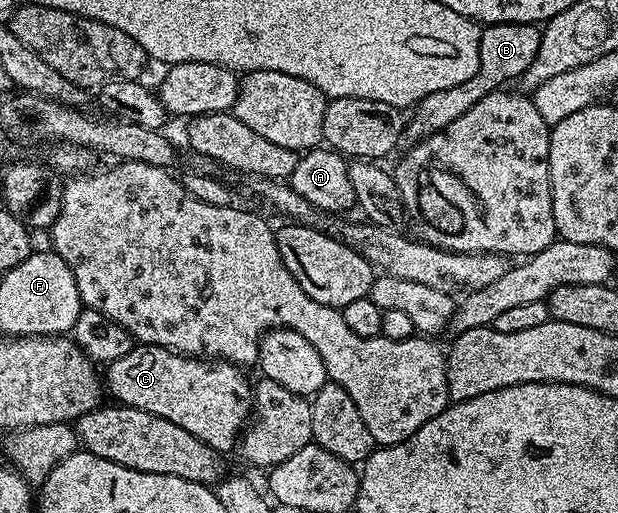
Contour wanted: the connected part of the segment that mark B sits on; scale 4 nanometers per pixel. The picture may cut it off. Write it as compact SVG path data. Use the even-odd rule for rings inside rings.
M500 23L499 25L487 25L482 29L482 38L478 48L478 74L472 80L466 80L456 87L444 88L442 91L434 91L431 95L418 101L409 116L406 133L419 141L433 133L438 133L448 124L455 122L460 115L468 111L484 95L495 92L505 81L521 78L524 71L536 59L536 51L540 51L540 39L542 30L537 24L525 25L524 23Z

